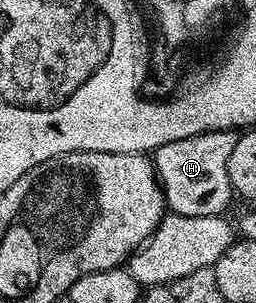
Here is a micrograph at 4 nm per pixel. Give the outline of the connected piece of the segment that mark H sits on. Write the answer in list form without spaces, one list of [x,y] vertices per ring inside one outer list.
[[[236,130],[208,131],[195,137],[183,137],[183,141],[171,141],[152,152],[153,166],[165,193],[165,205],[172,214],[207,217],[225,213],[229,202],[235,199],[227,161],[231,161],[231,149],[235,149],[237,136]]]

